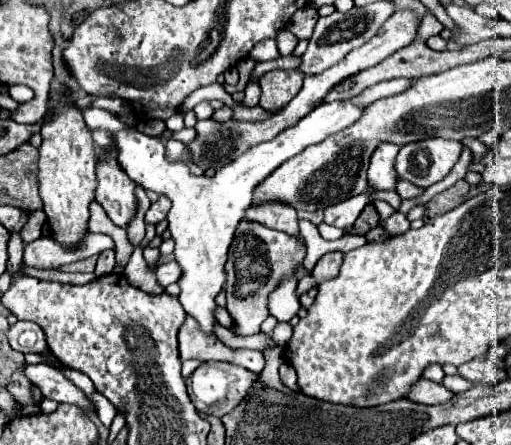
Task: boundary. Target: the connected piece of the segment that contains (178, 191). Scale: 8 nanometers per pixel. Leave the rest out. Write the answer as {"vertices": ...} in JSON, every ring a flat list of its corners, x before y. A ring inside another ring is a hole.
{"vertices":[[352,99,322,103,316,109,312,109,306,117,302,117,294,127,284,129,270,141,252,145,246,153,242,153,228,165,220,167,212,177,206,175,196,177,188,171,186,165,166,161,164,143,158,137,148,137,136,129,118,131,118,133,92,129,98,155,102,155,104,149,108,149,114,139,118,147,118,161,120,167,126,171,126,175,134,183,142,185,144,189,150,189,158,195,166,195,172,201,172,209,168,213,168,223,170,223,168,231,172,233,172,239,176,243,174,247,176,263,182,269,182,275,178,279,180,285,178,299,184,311,198,323,198,327,206,335,214,335,214,329,218,327,214,311,218,307,216,295,222,291,226,283,224,265,228,259,228,247,232,243,238,221,246,217,244,209,252,203,254,191,260,185,260,181,270,177,284,161,294,157,296,153,352,125,356,119,362,117,364,109,366,105,356,105,352,103]]}

